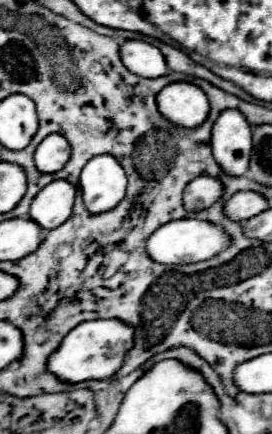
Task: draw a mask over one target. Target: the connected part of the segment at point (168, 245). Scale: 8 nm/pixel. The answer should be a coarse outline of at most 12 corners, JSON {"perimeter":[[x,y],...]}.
{"perimeter":[[178,219],[148,239],[166,265],[198,263],[230,247],[230,235],[204,219]]}

